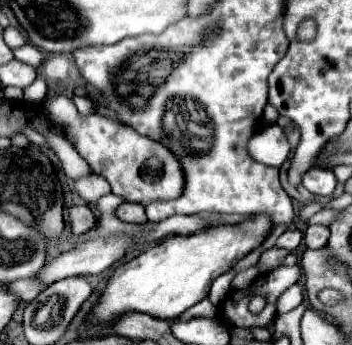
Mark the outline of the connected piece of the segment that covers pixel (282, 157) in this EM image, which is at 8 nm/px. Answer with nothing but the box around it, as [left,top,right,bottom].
[248,123,290,167]

